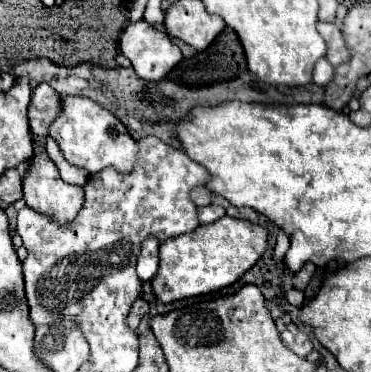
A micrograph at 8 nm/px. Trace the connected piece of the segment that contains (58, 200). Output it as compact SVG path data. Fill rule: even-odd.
M44 148L38 150L32 158L32 168L28 170L28 176L24 176L24 200L26 200L26 206L40 212L40 214L46 214L50 216L54 222L58 224L68 224L74 220L78 208L82 206L82 200L84 200L84 190L80 186L72 186L72 184L66 184L60 174L58 174L58 168L52 164L52 160L46 156Z

